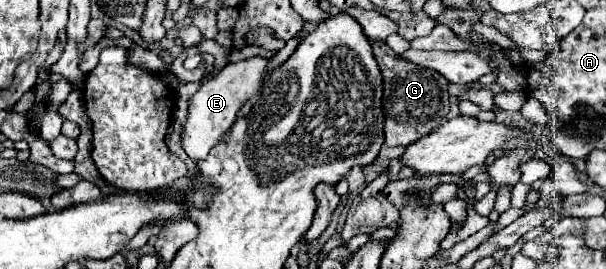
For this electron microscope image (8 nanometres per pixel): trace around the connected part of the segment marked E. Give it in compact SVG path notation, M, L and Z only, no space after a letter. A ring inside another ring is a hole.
M251 57L245 61L229 63L213 79L205 81L197 89L197 93L189 99L187 119L185 119L183 131L181 131L181 145L193 161L207 157L209 149L213 145L217 145L221 135L225 135L229 131L229 127L237 119L237 111L241 109L241 105L247 99L251 99L251 95L255 95L255 91L261 87L265 67L267 67L267 59L263 59L263 57Z

